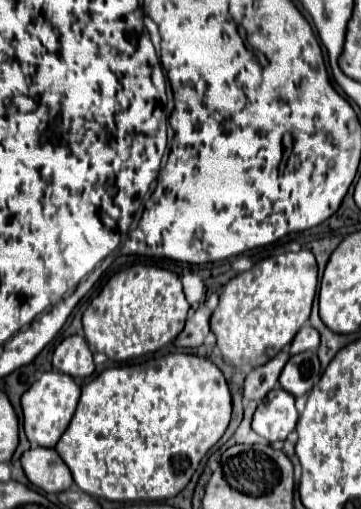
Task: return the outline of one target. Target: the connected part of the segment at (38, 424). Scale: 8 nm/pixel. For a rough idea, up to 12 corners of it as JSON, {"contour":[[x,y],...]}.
{"contour":[[44,372],[20,398],[32,446],[54,448],[80,386]]}

